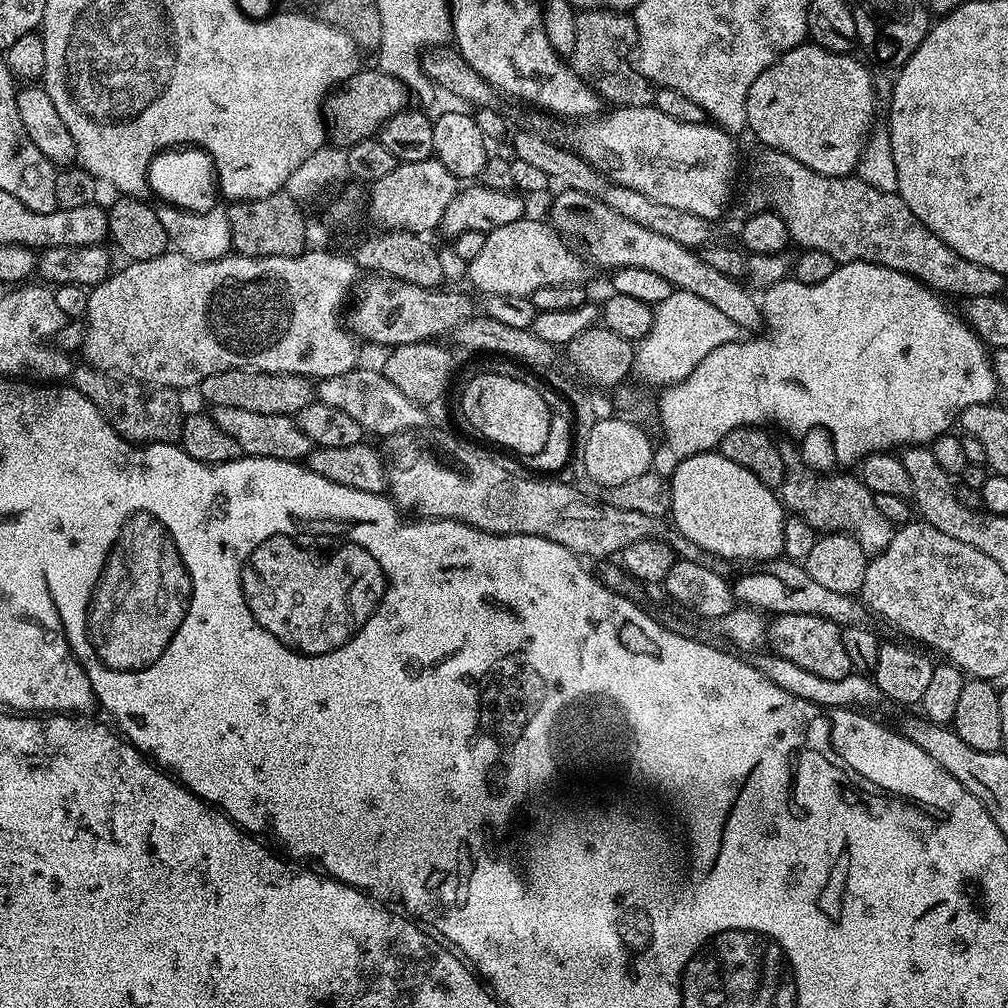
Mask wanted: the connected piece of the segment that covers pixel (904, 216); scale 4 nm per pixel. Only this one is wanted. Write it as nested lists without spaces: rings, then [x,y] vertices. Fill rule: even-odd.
[[[761,147],[760,152],[756,152],[748,160],[748,169],[744,172],[744,204],[748,207],[749,213],[754,212],[773,212],[778,214],[778,218],[782,218],[782,222],[786,222],[786,230],[789,237],[793,241],[800,243],[801,249],[813,248],[814,250],[822,250],[825,254],[830,254],[830,258],[834,258],[837,265],[853,264],[856,260],[861,260],[867,264],[881,264],[890,270],[898,270],[905,272],[914,277],[915,280],[921,280],[926,287],[931,288],[933,292],[939,292],[945,297],[957,296],[963,298],[966,296],[994,296],[1001,290],[1000,287],[1006,284],[1006,277],[998,270],[990,270],[990,266],[978,266],[978,262],[970,262],[970,258],[962,258],[962,254],[958,254],[954,250],[950,250],[950,246],[946,246],[946,242],[942,242],[942,238],[938,238],[927,228],[920,219],[910,210],[910,206],[906,206],[906,202],[902,202],[902,198],[896,192],[883,192],[882,190],[874,190],[874,186],[870,186],[866,182],[862,182],[859,176],[853,174],[851,176],[827,176],[826,174],[818,174],[814,170],[810,170],[810,166],[802,166],[802,162],[798,162],[798,158],[790,158],[790,154],[782,154],[773,148]]]

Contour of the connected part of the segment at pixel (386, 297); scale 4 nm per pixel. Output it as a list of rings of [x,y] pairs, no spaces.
[[[376,274],[365,284],[364,281],[357,283],[346,308],[346,320],[357,337],[365,336],[372,344],[395,346],[442,338],[440,336],[446,332],[453,333],[456,327],[474,315],[472,300],[466,293],[444,291],[440,288],[419,288],[404,280]]]

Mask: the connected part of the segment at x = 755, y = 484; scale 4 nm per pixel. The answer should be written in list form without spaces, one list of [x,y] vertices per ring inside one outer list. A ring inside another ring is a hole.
[[[718,450],[699,452],[689,456],[670,473],[672,486],[671,523],[675,531],[680,532],[690,542],[702,546],[710,554],[718,554],[731,560],[774,560],[783,553],[782,526],[786,509],[777,493],[767,488],[750,470],[738,466],[738,462],[730,462]]]

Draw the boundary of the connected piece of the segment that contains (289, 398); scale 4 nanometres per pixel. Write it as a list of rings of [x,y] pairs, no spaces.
[[[231,368],[210,374],[198,385],[198,393],[212,408],[234,406],[238,410],[254,410],[254,414],[278,414],[295,417],[314,402],[314,384],[309,377],[285,372],[254,372],[246,368]]]

